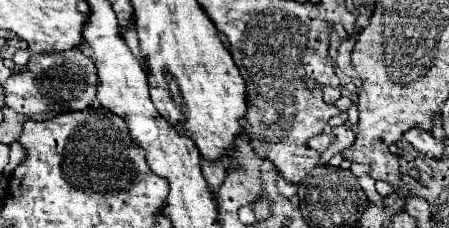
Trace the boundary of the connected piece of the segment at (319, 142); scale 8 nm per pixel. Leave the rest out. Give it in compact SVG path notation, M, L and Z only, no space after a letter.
M321 133L321 135L311 137L307 145L309 145L311 149L315 149L315 151L323 153L323 151L327 151L327 147L329 147L333 141L335 141L335 135L331 135L331 133Z

